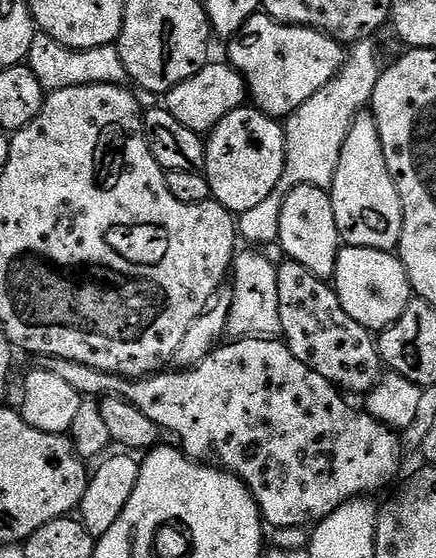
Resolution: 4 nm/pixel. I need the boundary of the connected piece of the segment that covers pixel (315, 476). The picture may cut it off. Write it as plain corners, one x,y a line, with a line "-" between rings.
274,338
231,340
226,344
216,346
213,353
205,356
205,360
201,360
194,368
171,368
166,372
148,374
145,378
122,378
116,374
106,374
97,368
89,368
89,364
81,364
77,360
65,360
57,356
40,357
37,366
38,369
45,372
53,372
53,376
61,376
61,380
66,380
70,386
77,388
79,394
84,396
116,394
118,398
124,398
129,404
141,408
141,412
145,412
145,416
149,416
149,420
153,420
153,424
157,424
160,431
167,433
168,430
169,433
176,434
179,437
180,443
178,442
178,445
188,458
196,460
214,459
222,469
230,470
231,473
236,474
249,488
249,492
259,506
260,514
263,515
264,523
271,528
284,530
294,526
310,527
312,524
321,521
325,516
329,516
337,508
341,508
341,504
345,504
350,498
374,495
374,490
379,490
386,482
393,481
395,473
403,466
405,443
402,437
396,431
389,429
388,426
383,426
377,420
373,420
373,416
369,416
366,409
359,408
359,411
355,411
343,399
346,397
341,393
338,386
333,385
329,380
325,380
325,376
317,376
317,372
313,372
313,368
305,368
305,364
301,364
301,360
297,360
297,356
293,356
293,352
289,352
287,343
282,340

